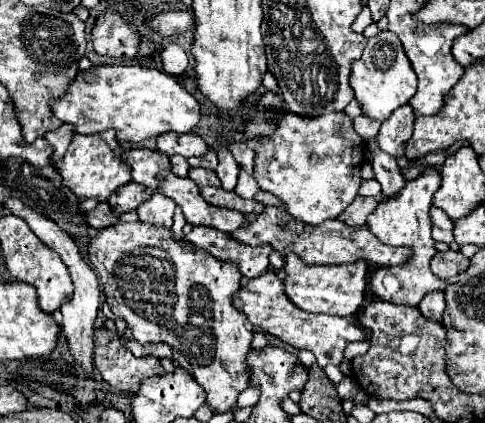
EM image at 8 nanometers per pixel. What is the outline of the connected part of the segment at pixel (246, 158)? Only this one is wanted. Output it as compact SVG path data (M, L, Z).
M231 141L227 143L227 149L231 151L231 155L235 157L235 161L239 165L243 165L243 169L247 173L253 173L253 159L255 159L255 153L253 149L247 145L247 143L237 143L237 141Z

